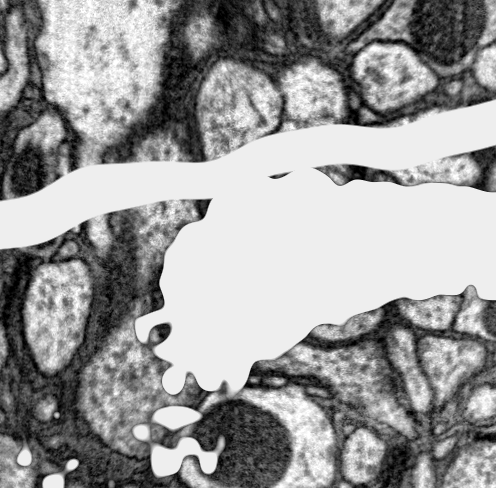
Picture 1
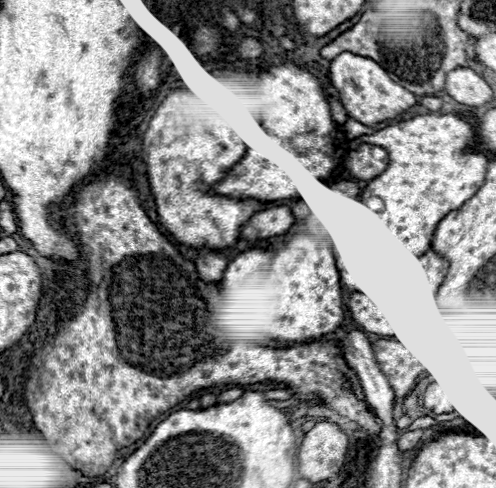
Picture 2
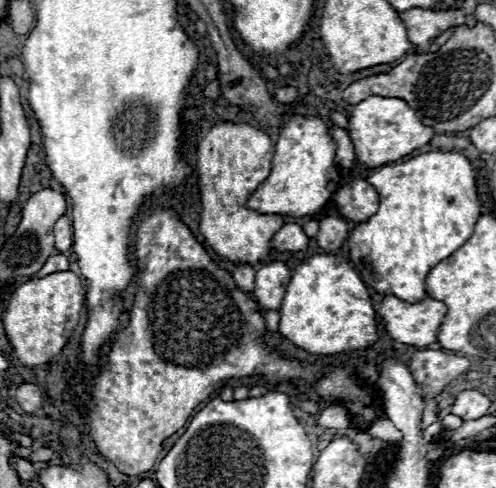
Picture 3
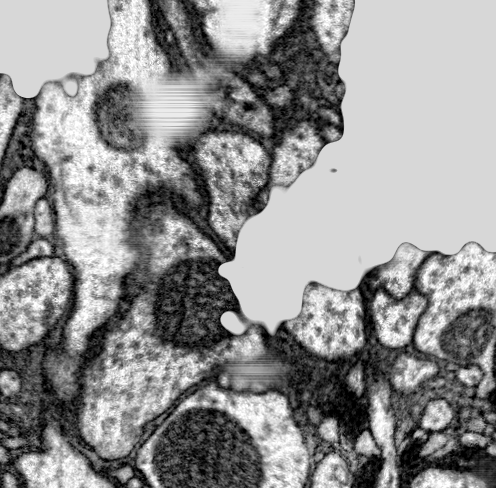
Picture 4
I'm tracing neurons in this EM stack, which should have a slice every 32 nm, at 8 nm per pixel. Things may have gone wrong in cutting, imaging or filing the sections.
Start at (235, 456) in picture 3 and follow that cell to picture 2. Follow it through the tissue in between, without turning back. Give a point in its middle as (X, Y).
(223, 468)

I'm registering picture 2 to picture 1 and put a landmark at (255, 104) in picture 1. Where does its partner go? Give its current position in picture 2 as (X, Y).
(212, 131)

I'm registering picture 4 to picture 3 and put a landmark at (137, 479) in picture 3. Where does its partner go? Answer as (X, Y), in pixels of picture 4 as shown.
(115, 465)

